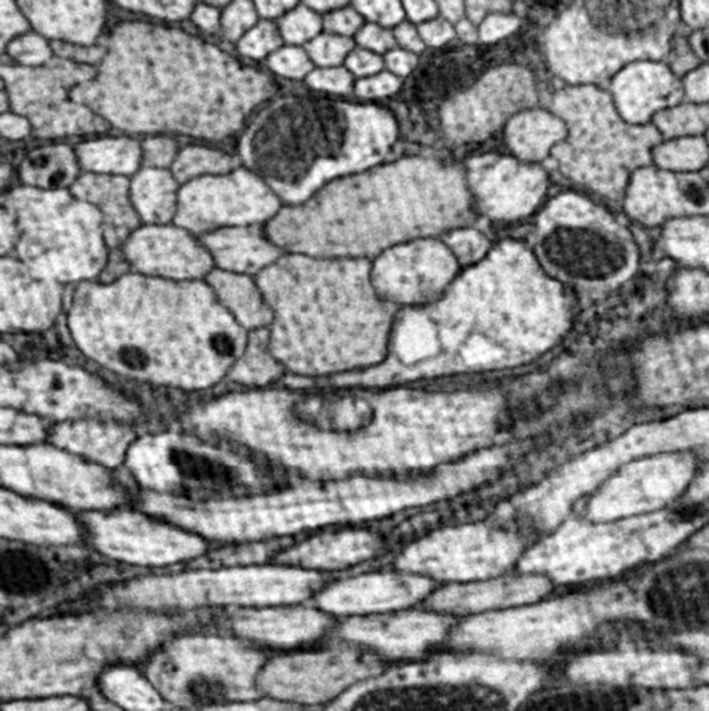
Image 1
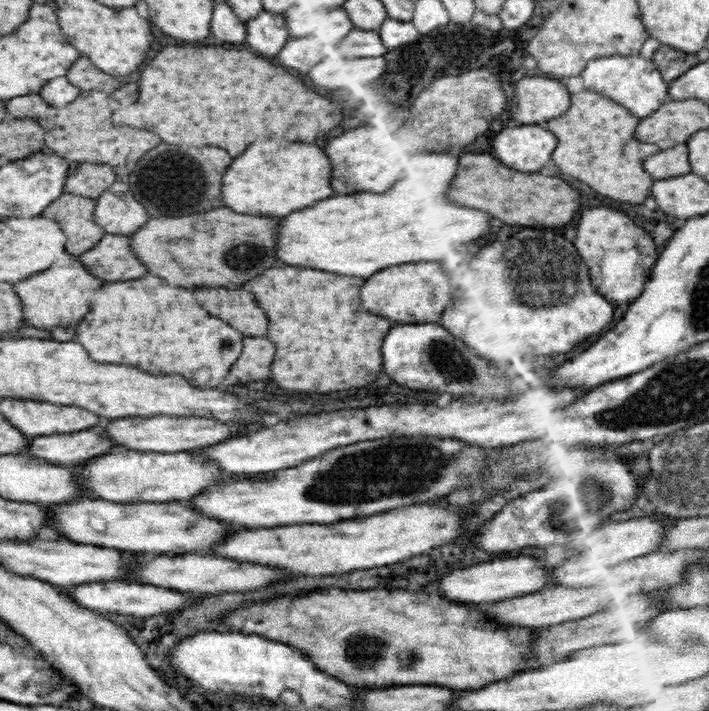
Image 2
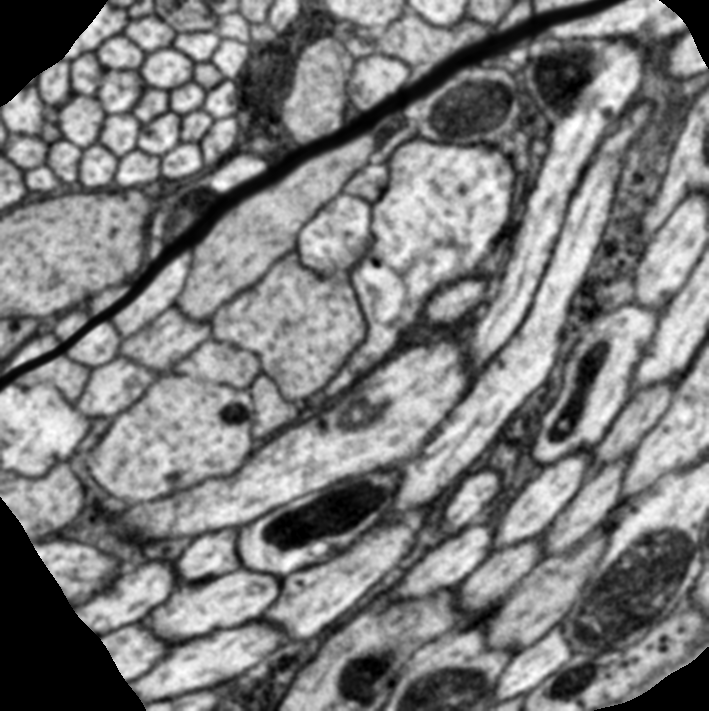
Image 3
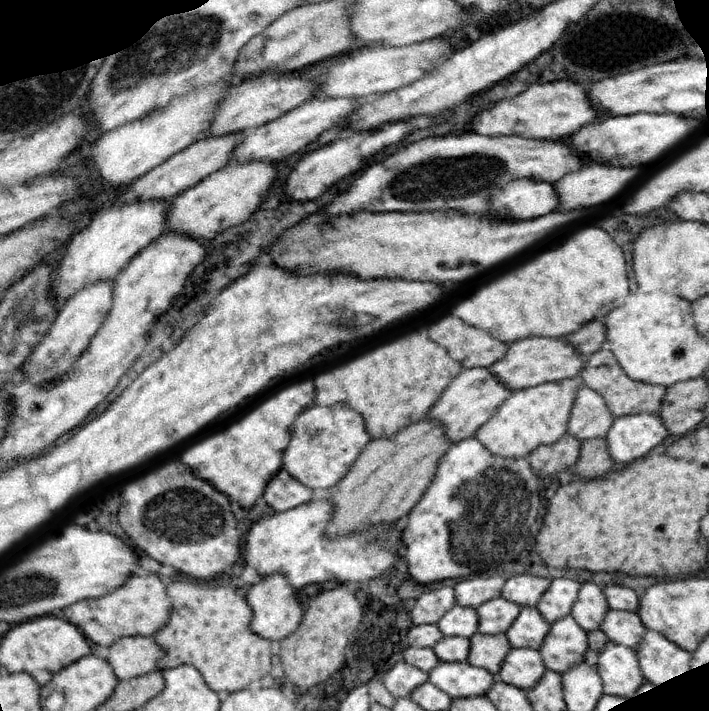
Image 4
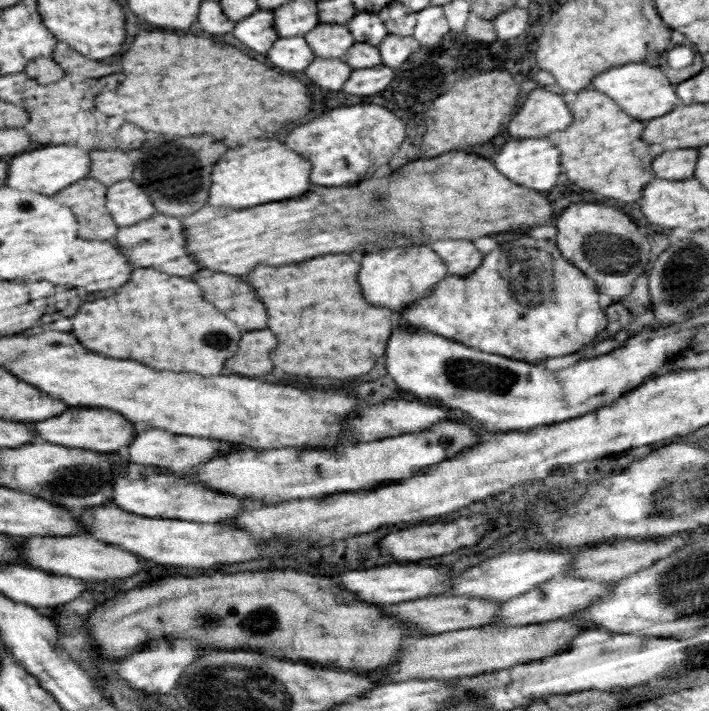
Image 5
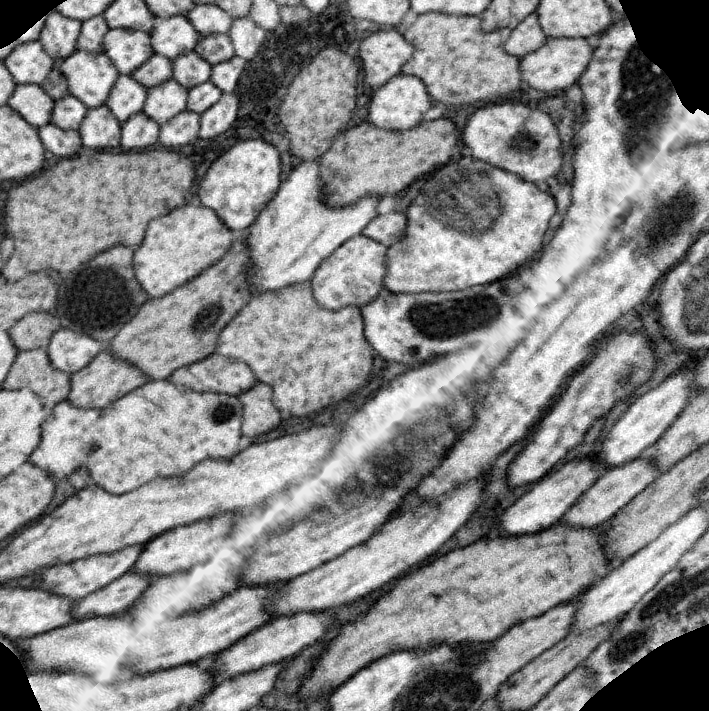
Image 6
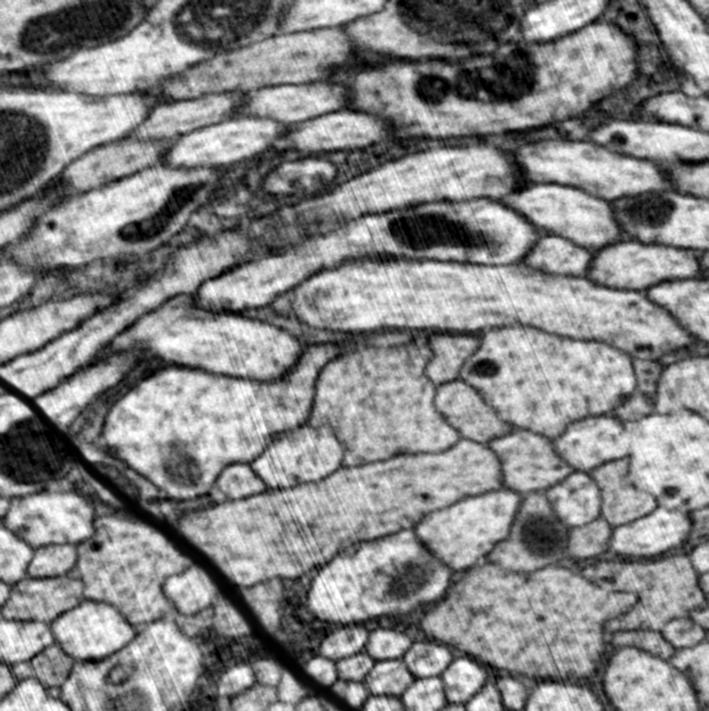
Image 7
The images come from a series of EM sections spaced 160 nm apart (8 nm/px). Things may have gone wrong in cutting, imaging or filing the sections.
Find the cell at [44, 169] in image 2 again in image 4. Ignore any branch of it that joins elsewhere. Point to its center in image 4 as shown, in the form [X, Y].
[629, 436]

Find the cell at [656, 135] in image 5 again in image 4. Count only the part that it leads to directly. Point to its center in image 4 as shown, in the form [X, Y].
[130, 695]

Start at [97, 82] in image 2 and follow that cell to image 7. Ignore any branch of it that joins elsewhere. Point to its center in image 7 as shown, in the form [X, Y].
[651, 641]

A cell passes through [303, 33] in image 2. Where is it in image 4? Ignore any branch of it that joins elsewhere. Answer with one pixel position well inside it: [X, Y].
[526, 631]

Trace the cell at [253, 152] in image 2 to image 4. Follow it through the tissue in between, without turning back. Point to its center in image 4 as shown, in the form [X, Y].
[530, 418]

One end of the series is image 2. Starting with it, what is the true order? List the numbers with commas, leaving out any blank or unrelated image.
2, 6, 5, 7, 3, 1, 4

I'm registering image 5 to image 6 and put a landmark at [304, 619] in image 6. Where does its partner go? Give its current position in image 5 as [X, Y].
[168, 558]

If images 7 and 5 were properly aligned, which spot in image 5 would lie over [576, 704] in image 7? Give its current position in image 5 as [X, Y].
[147, 3]

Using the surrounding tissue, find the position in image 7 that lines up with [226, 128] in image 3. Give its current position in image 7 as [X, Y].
[328, 647]

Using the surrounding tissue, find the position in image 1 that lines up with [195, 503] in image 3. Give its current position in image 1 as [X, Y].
[138, 390]

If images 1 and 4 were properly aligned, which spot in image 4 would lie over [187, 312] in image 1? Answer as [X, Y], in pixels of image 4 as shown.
[512, 308]

